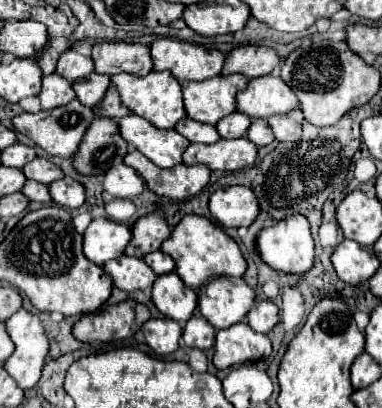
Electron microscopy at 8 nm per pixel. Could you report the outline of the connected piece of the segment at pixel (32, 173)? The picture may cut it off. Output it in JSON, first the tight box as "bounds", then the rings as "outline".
{"bounds":[22,157,64,183],"outline":[[[36,157],[34,161],[30,161],[28,165],[24,165],[22,167],[22,173],[24,173],[24,177],[26,179],[32,179],[32,181],[38,181],[38,183],[50,183],[50,181],[56,181],[56,179],[48,179],[48,177],[64,177],[62,175],[62,171],[56,167],[56,165],[52,165],[50,161],[46,161],[46,159],[42,159],[42,157]]]}

